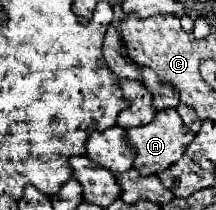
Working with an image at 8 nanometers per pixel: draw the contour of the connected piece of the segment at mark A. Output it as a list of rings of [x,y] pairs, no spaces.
[[[175,109],[157,111],[151,123],[125,129],[125,135],[127,135],[131,149],[135,151],[133,167],[139,169],[139,173],[143,173],[143,175],[155,175],[155,173],[167,169],[169,165],[177,163],[183,155],[183,147],[193,141],[193,133],[183,125],[183,121]]]

